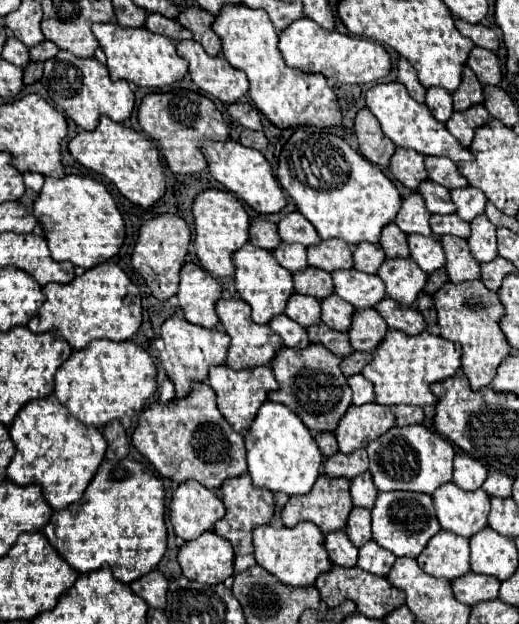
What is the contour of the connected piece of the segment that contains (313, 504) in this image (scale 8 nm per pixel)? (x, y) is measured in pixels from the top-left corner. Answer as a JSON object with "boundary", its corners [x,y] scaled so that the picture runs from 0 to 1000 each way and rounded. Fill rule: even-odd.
{"boundary":[[[618,761],[611,768],[611,774],[603,777],[603,787],[595,793],[572,793],[572,796],[557,800],[557,806],[545,813],[545,822],[541,822],[545,841],[549,845],[568,845],[580,835],[599,835],[626,857],[642,854],[642,851],[657,851],[669,838],[669,829],[672,829],[676,816],[680,816],[672,780],[676,780],[672,768],[638,768],[638,764]]]}

